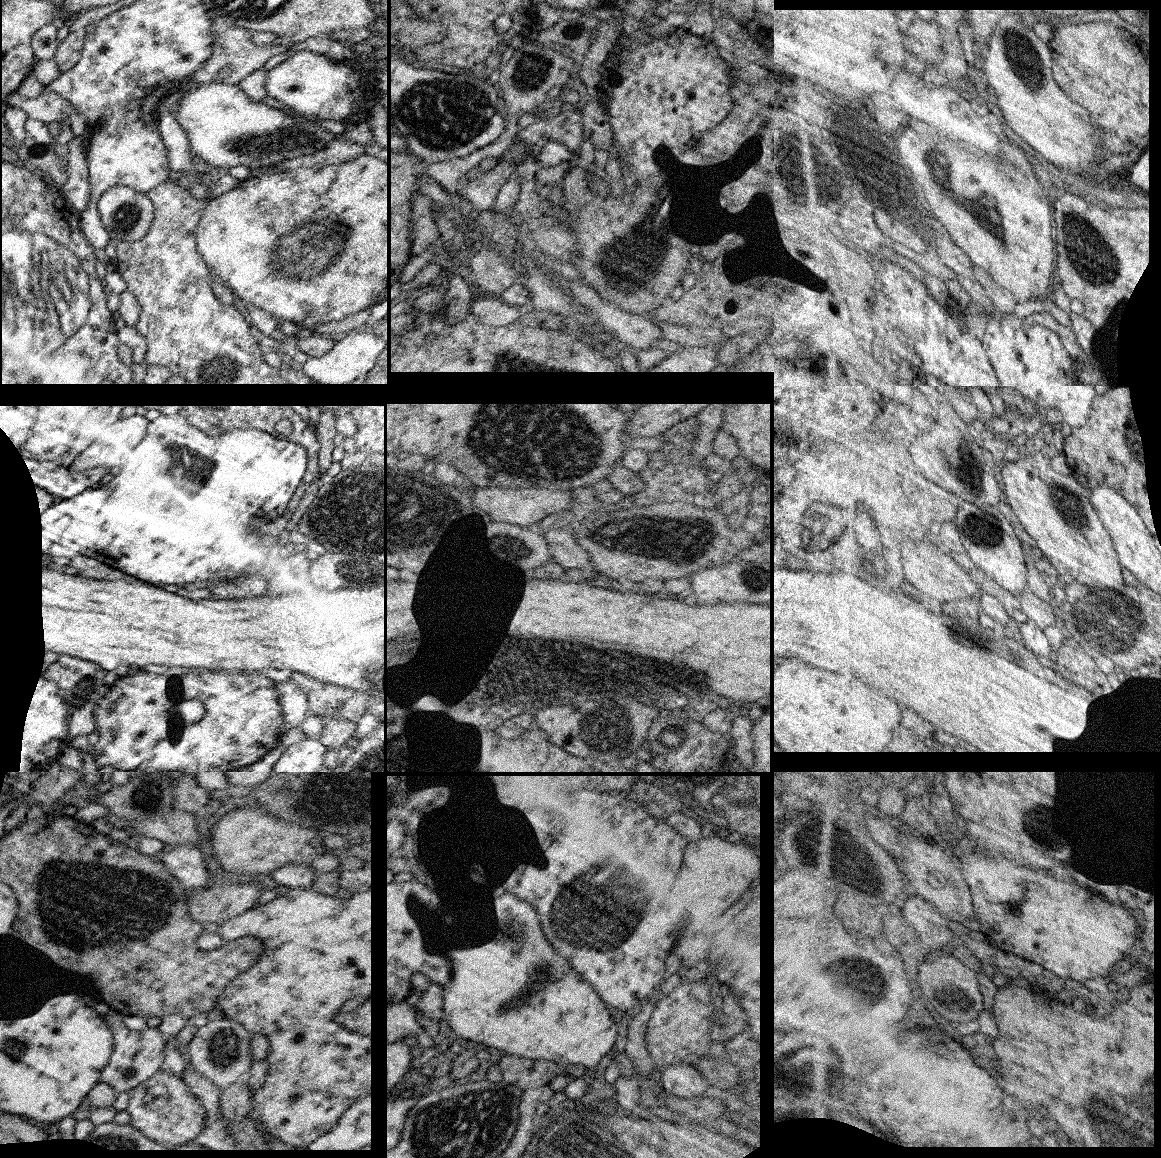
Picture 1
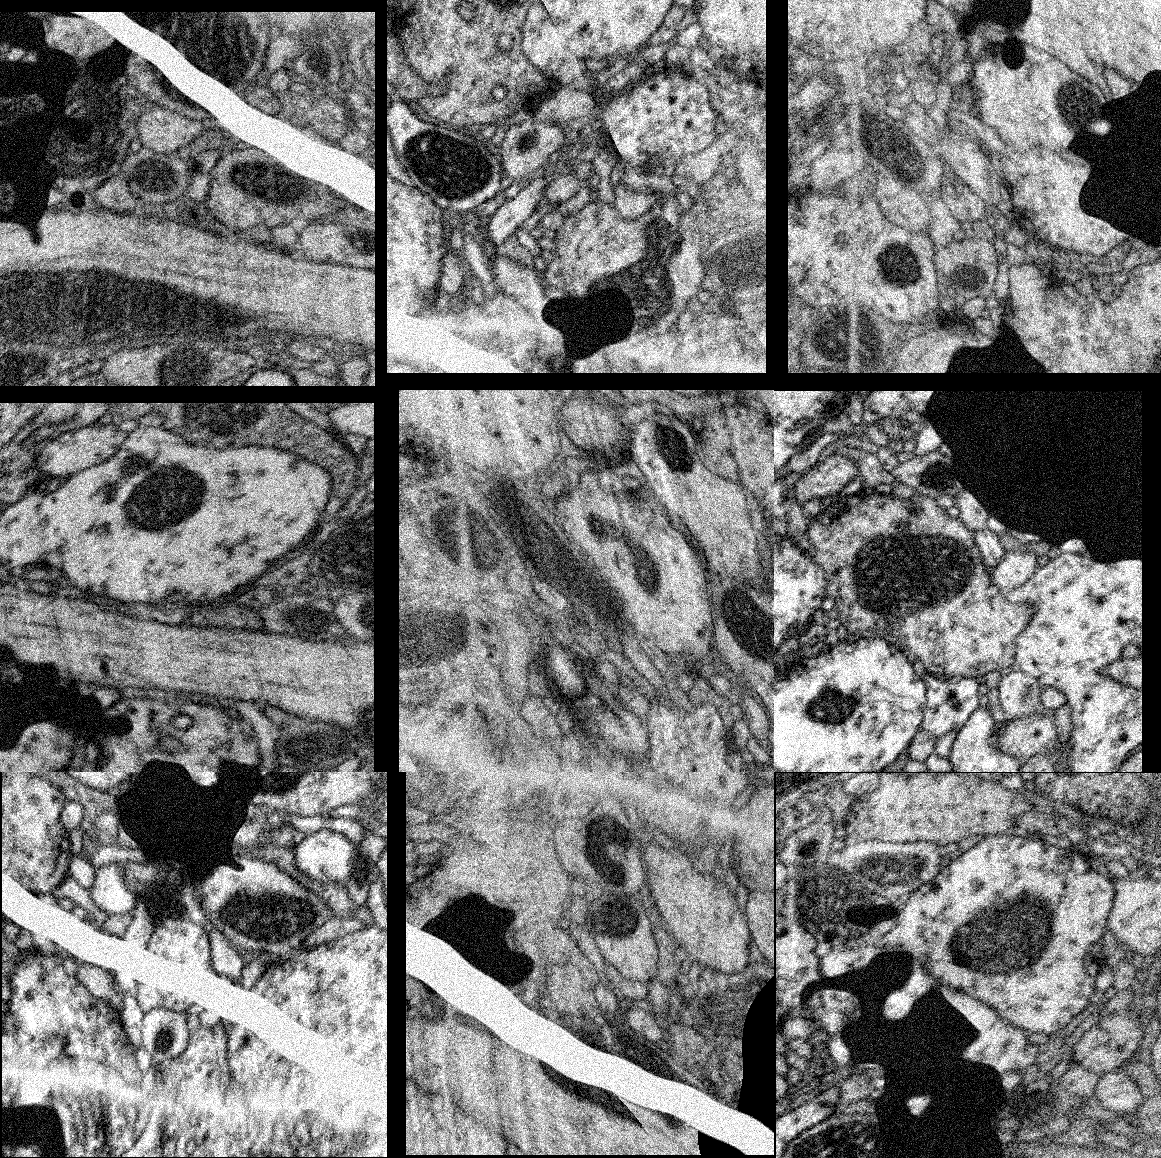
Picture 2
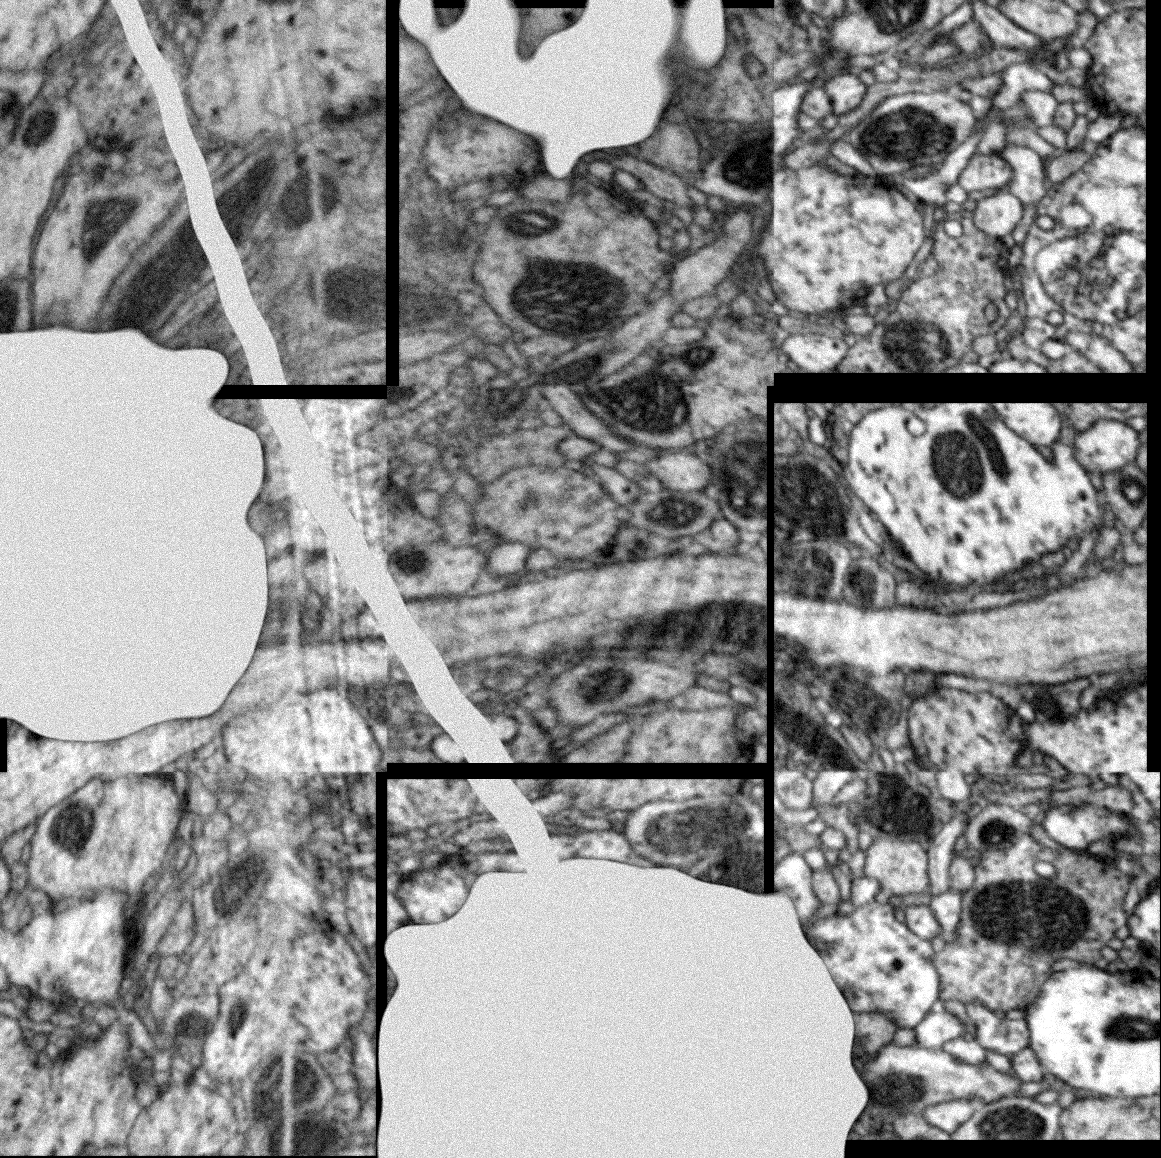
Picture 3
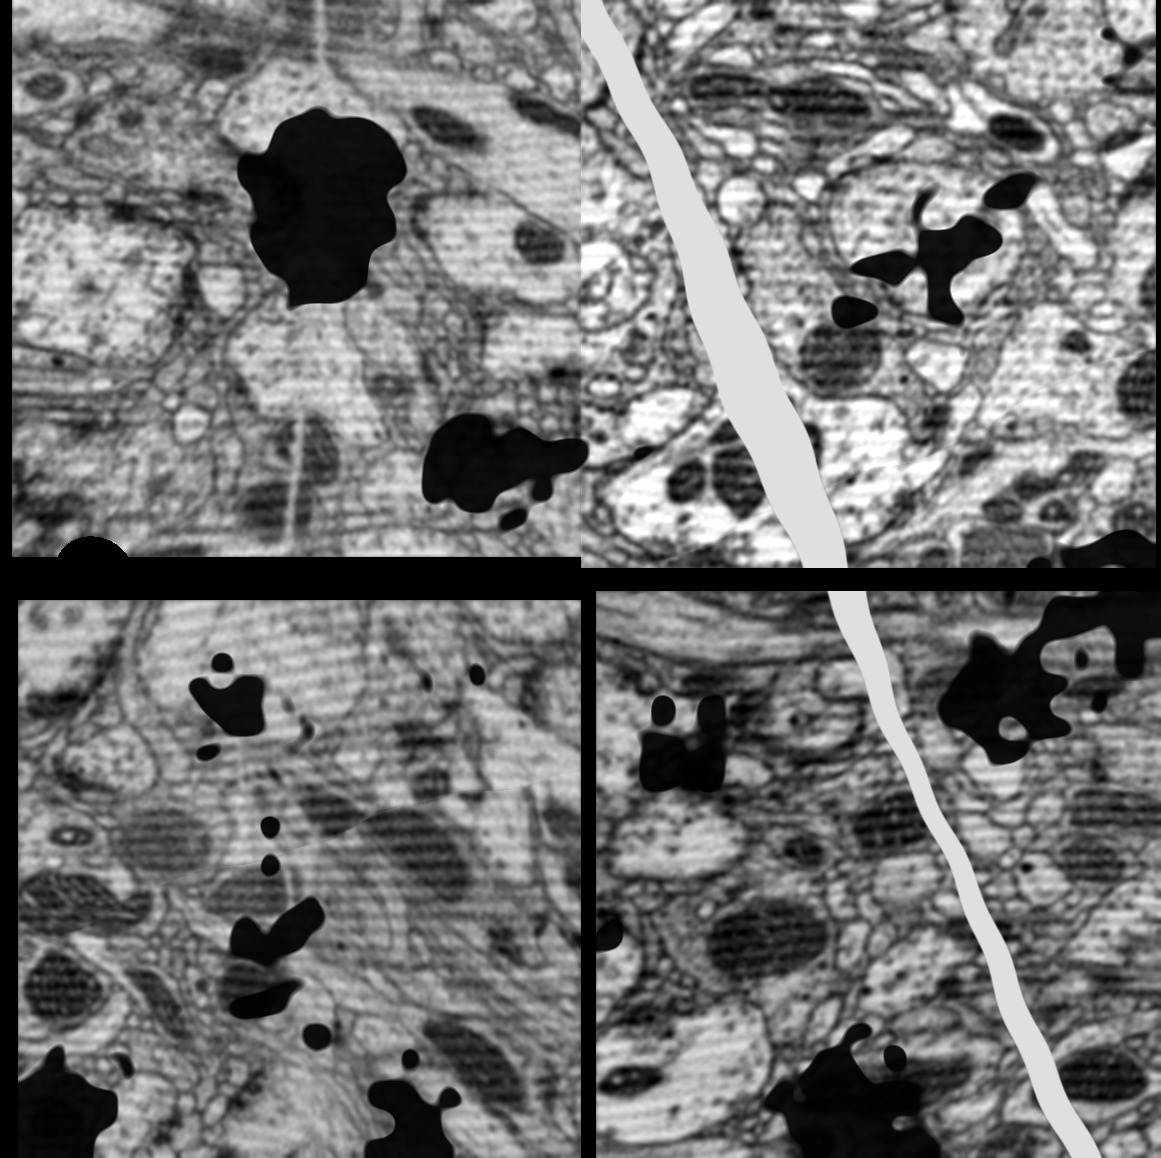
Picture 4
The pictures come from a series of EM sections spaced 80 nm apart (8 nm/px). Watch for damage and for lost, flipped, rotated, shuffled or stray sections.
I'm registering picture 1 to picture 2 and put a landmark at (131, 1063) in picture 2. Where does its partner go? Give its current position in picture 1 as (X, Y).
(89, 241)

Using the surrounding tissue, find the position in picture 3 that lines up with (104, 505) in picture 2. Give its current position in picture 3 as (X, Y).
(1003, 470)

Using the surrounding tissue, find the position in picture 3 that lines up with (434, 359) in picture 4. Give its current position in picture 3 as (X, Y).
(160, 987)

